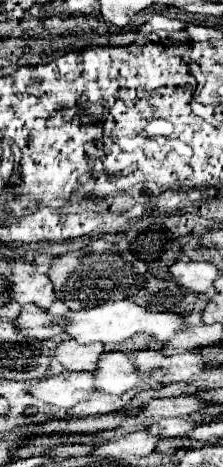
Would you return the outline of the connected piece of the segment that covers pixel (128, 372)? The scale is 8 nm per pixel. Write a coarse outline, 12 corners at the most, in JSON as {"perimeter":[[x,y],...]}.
{"perimeter":[[106,352],[94,370],[96,390],[122,394],[140,382],[132,358]]}

